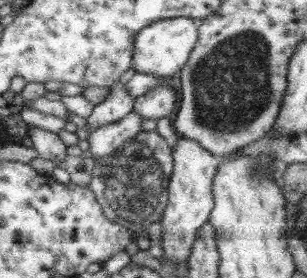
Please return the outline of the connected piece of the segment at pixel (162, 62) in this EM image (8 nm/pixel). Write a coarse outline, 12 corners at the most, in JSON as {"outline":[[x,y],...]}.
{"outline":[[198,19],[152,23],[136,40],[136,72],[182,70],[199,42]]}

